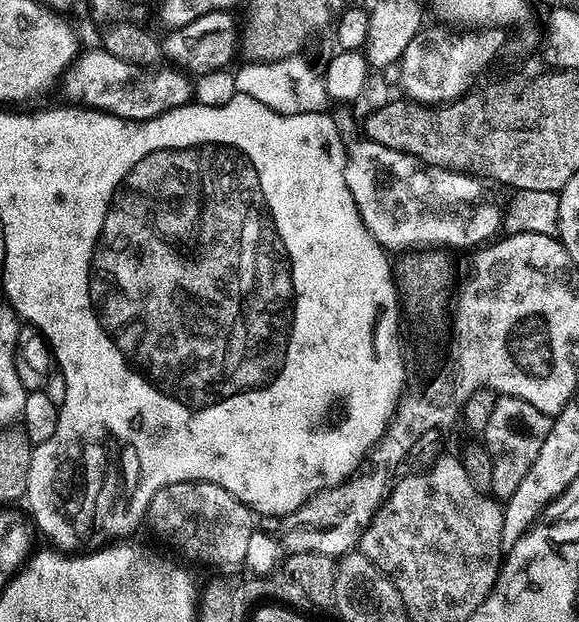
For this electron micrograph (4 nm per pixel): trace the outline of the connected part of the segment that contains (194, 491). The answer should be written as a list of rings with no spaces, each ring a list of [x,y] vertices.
[[[184,481],[160,489],[151,499],[147,514],[147,525],[153,528],[154,535],[159,540],[166,541],[175,552],[182,553],[186,562],[198,561],[201,565],[218,565],[221,569],[227,568],[228,565],[244,566],[247,546],[255,532],[253,520],[253,510],[248,509],[235,495],[231,495],[231,491],[206,481]]]

